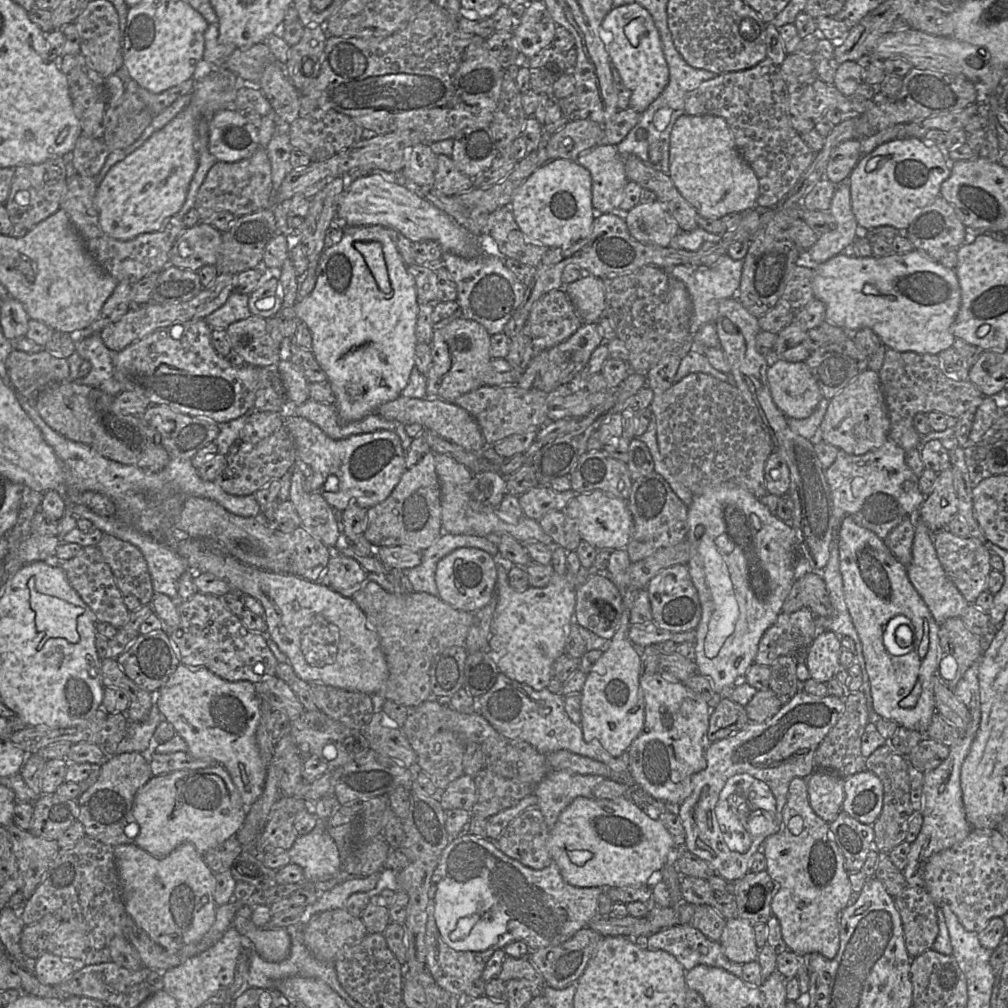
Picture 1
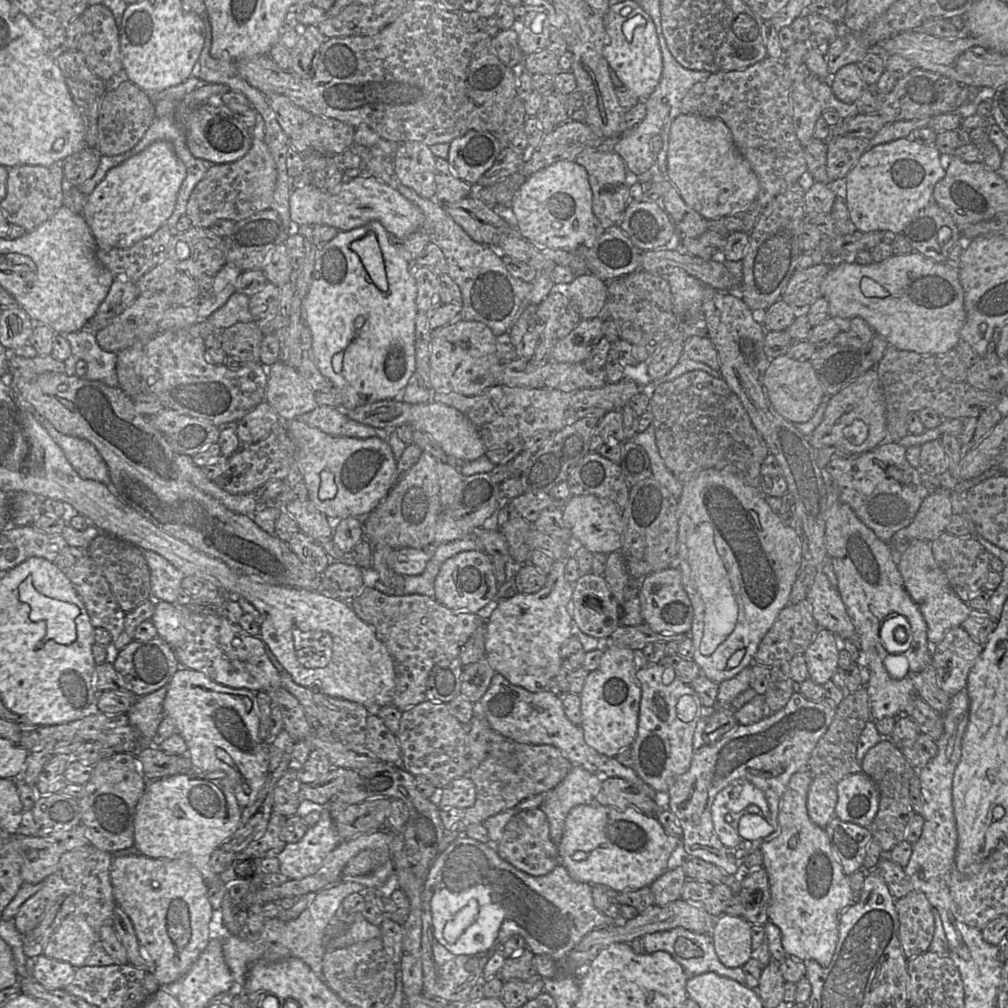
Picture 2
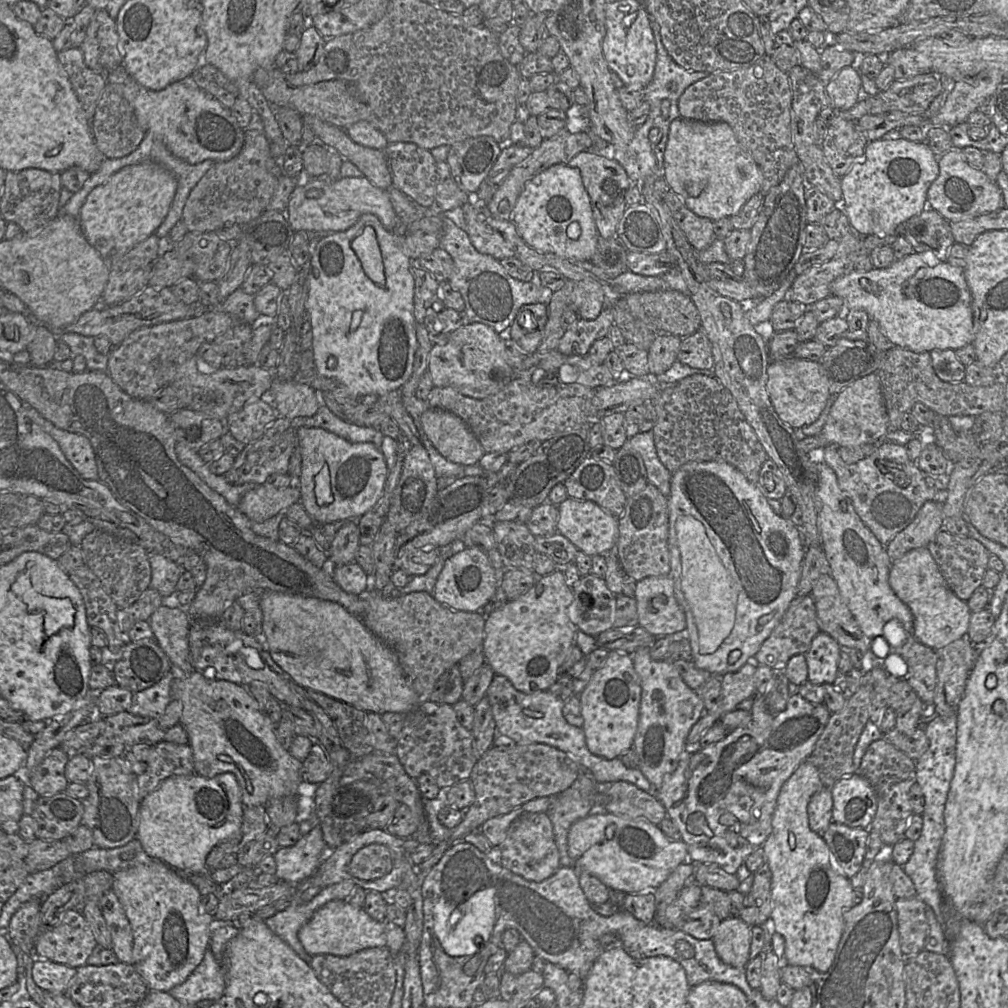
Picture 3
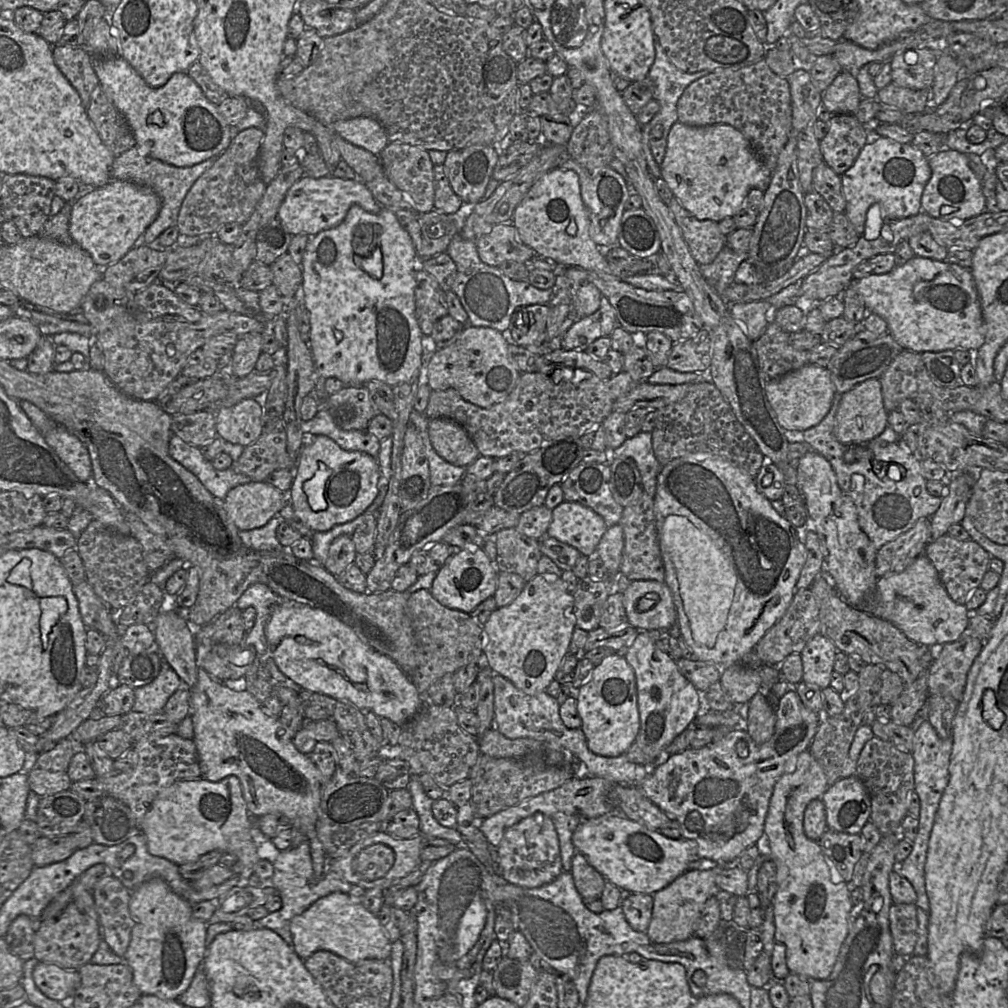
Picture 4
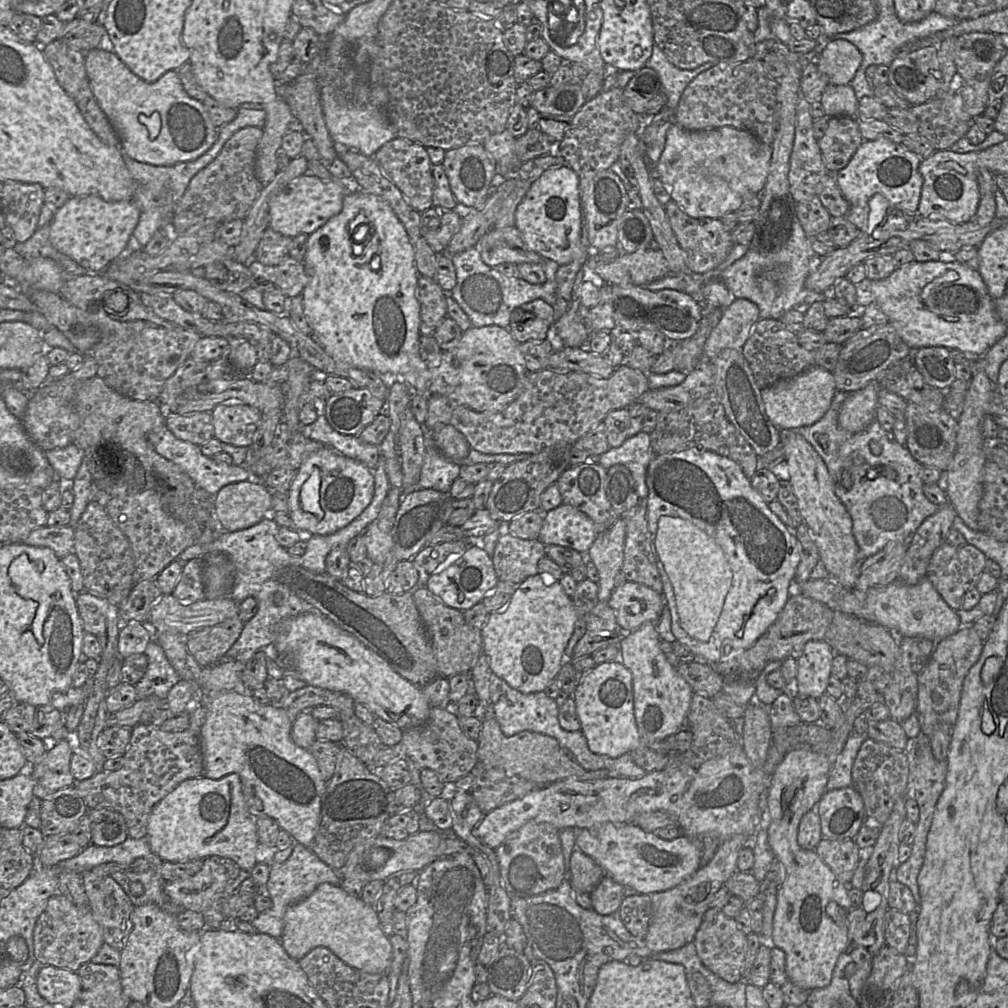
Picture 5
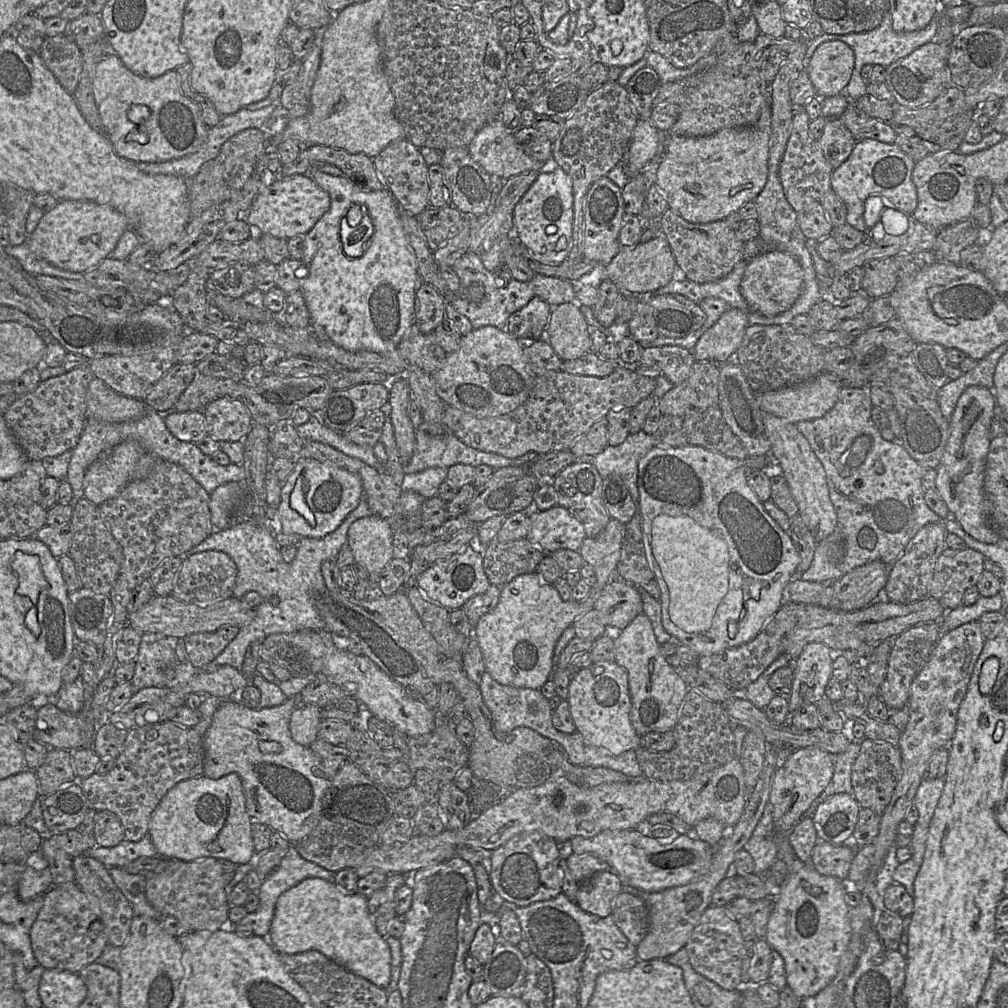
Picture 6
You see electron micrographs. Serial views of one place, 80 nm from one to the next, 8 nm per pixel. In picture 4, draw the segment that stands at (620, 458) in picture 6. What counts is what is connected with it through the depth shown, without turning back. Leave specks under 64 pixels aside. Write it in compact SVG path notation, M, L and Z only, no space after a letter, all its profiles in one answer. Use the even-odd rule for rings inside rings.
M640 432L627 438L620 447L610 451L610 456L611 463L616 458L632 458L639 469L644 492L655 496L657 477L663 466L654 454L651 432Z

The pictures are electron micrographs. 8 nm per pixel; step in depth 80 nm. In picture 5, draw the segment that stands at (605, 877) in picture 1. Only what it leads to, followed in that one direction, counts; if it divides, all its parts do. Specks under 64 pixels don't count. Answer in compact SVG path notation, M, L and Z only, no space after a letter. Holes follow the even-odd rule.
M607 822L595 829L579 830L575 845L576 849L592 858L615 882L623 887L630 887L639 894L669 890L690 878L700 867L702 857L701 841L680 836L672 841L657 837L652 832L645 832L636 824L615 824Z

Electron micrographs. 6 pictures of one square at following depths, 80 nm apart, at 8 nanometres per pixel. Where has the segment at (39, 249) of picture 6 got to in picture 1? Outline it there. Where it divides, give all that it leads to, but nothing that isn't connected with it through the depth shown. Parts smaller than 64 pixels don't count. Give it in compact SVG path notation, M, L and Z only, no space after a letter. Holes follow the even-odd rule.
M225 67L213 69L204 78L195 81L189 104L174 119L111 167L95 195L99 224L107 235L127 241L143 233L157 232L179 212L198 167L195 150L198 126L208 124L220 110L235 109L236 93L244 87L244 82Z

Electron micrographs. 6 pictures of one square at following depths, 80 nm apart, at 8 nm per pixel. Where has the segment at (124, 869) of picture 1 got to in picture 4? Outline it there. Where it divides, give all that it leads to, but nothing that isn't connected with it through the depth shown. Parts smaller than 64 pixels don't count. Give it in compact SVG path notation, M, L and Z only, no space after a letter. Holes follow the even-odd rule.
M160 877L152 878L130 892L131 937L123 956L142 995L177 1000L189 987L206 952L206 922L192 917L192 905L175 894Z

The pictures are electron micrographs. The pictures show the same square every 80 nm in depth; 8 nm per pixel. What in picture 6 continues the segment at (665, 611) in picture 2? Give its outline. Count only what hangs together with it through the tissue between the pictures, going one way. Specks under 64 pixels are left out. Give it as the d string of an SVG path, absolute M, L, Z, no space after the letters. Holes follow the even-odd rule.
M626 581L609 582L595 602L594 609L602 615L602 623L606 627L626 628L633 619L643 613L643 602L640 591Z

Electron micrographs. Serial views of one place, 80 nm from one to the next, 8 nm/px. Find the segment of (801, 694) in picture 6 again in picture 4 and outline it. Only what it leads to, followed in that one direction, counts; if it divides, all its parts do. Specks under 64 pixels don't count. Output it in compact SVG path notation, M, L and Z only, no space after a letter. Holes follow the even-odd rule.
M821 633L808 640L800 654L803 666L802 681L817 685L820 689L828 687L836 652L835 644Z

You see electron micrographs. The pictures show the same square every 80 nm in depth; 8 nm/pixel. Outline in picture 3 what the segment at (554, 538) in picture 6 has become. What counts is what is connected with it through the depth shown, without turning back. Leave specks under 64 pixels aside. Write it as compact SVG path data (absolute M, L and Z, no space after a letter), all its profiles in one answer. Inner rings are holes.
M568 497L558 506L557 533L566 537L575 547L589 556L616 554L619 523L612 515L590 500Z

